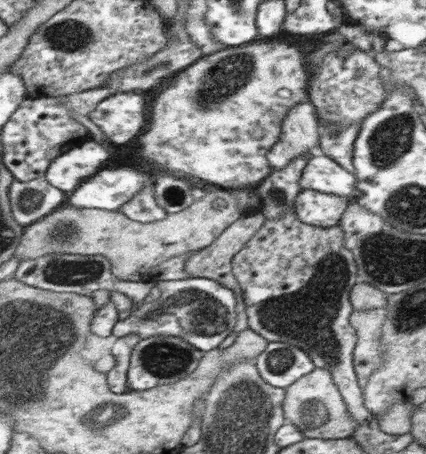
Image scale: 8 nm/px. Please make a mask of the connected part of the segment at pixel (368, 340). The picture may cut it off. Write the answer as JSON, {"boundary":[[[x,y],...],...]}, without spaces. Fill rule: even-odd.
{"boundary":[[[387,308],[355,312],[355,316],[351,316],[351,324],[355,324],[355,332],[359,332],[359,348],[355,348],[355,362],[369,362],[375,358],[385,318]]]}

